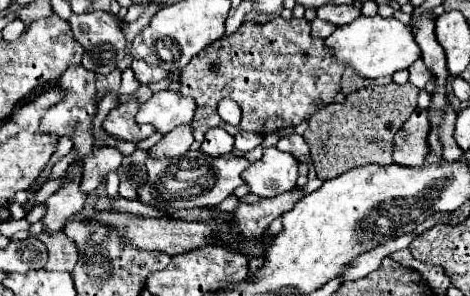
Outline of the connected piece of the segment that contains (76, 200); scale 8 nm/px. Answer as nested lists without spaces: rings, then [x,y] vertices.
[[[81,158],[75,162],[75,170],[71,174],[71,180],[63,190],[59,190],[57,194],[49,196],[45,200],[45,206],[47,206],[47,212],[45,216],[41,218],[41,224],[43,224],[43,232],[57,232],[57,230],[63,230],[65,222],[83,210],[83,204],[85,204],[85,194],[79,192],[79,180],[81,180]]]

